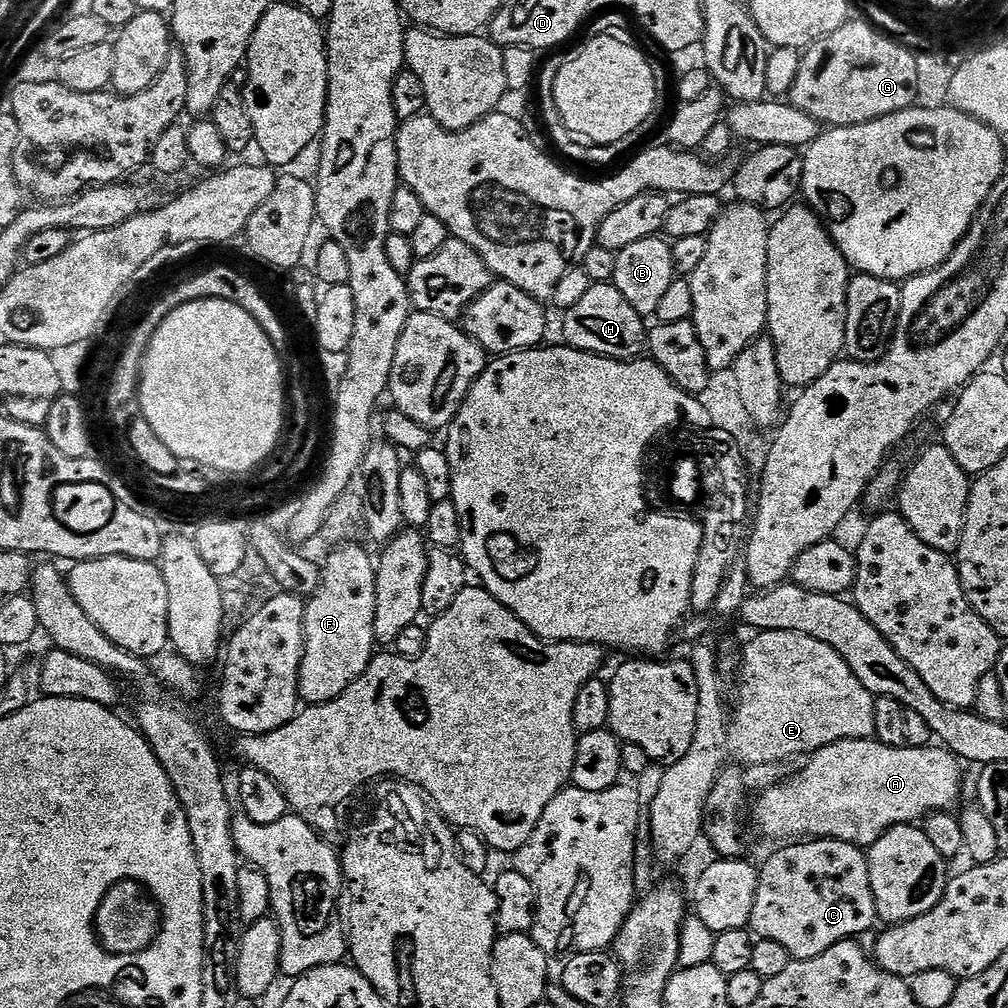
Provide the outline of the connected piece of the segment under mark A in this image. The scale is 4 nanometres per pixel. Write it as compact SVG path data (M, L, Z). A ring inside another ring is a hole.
M875 738L870 740L839 740L830 746L819 748L817 752L811 753L807 757L806 763L808 765L801 772L794 773L789 780L784 780L781 784L770 785L757 798L756 804L754 800L750 808L750 816L754 821L755 831L757 828L762 835L769 836L772 840L780 840L776 842L796 842L801 838L819 838L822 840L841 840L847 844L854 844L857 848L867 850L872 847L874 842L878 842L878 838L882 838L882 834L886 834L892 828L897 828L899 824L920 822L932 812L947 812L955 809L955 804L960 800L960 787L964 784L964 776L960 773L961 761L943 746L929 746L927 748L910 748L905 746L895 748L894 746L886 746L881 740Z

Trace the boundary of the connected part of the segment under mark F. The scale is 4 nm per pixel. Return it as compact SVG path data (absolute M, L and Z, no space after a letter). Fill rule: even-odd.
M355 542L333 547L329 556L322 560L318 590L307 597L304 606L304 657L300 667L300 698L305 705L325 704L341 696L366 670L377 647L374 634L376 564L362 545Z

